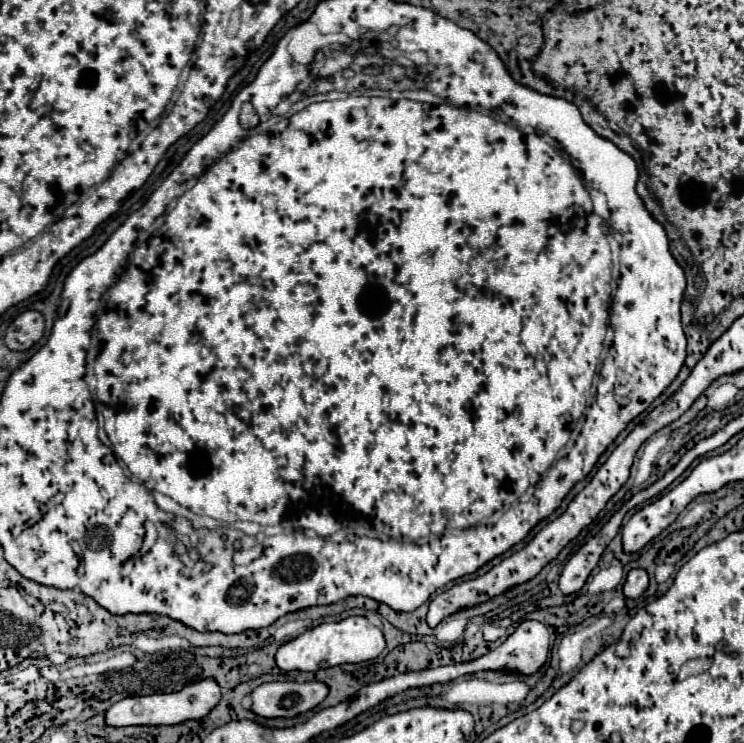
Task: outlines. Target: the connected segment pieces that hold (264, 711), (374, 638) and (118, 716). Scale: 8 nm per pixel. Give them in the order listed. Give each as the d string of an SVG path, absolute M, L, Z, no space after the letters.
M311 680L311 682L269 682L253 690L251 710L263 718L293 718L315 708L329 694L329 686Z
M347 616L339 622L319 624L303 634L299 634L295 640L289 640L287 644L279 646L277 650L277 666L281 670L321 670L329 666L339 666L345 662L365 662L377 658L385 648L383 632L377 626L371 626L365 616Z
M199 680L197 684L189 684L179 692L171 694L151 694L151 696L129 696L119 700L107 710L107 724L109 726L133 726L133 724L151 724L151 726L163 726L163 724L181 724L187 720L199 720L207 716L217 702L221 700L221 688L217 680Z

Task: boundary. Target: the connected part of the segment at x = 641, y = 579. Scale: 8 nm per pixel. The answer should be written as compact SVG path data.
M635 568L635 570L629 570L627 574L627 580L623 584L623 594L627 598L639 598L649 586L649 578L647 578L647 572L641 570L641 568Z

